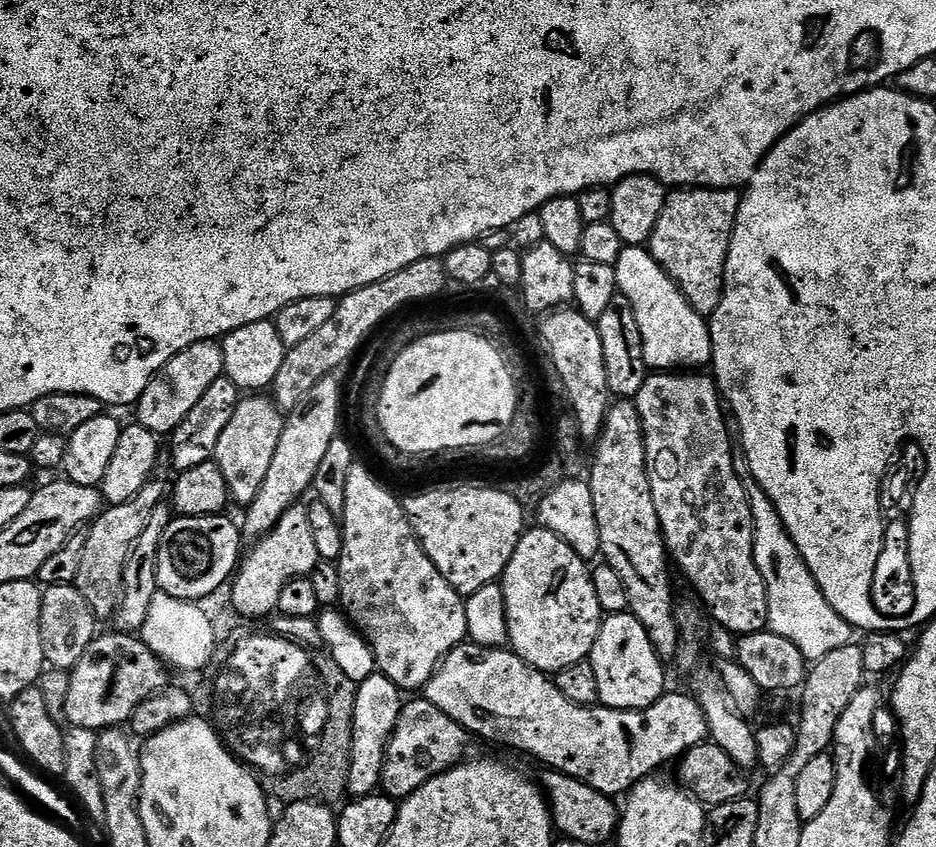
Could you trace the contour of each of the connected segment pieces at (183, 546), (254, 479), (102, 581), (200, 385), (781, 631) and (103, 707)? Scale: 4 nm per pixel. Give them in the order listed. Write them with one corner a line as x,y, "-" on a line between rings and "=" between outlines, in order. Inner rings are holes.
221,514
219,516
181,516
174,518
170,522
170,526
166,526
166,534
162,534
162,542
160,543
160,549
158,550
158,589
161,592
170,594
174,598
179,600
186,600
189,602
204,602
207,596
212,596
220,587
227,585
231,581
241,559
242,559
242,548
240,552
240,544
242,545
242,532
232,520
227,520
227,515
=
248,394
241,399
230,422
226,422
226,430
222,430
222,438
218,438
214,462
222,470
222,478
226,478
229,497
240,506
254,502
262,487
270,461
274,459
274,449
278,447
278,438
282,438
285,419
285,413
277,408
275,400
264,394
=
157,463
155,474
148,479
146,486
142,486
142,490
138,490
138,494
134,494
134,498
130,498
130,502
105,507
88,528
86,546
75,585
80,589
82,598
86,598
97,621
111,621
115,617
116,608
120,605
124,593
124,571
132,547
142,535
142,530
146,530
146,525
150,523
150,514
154,514
154,506
165,503
169,495
170,480
164,477
167,472
170,472
167,463
=
203,340
194,342
194,346
186,346
142,390
139,400
134,405
135,419
143,428
156,433
157,437
164,438
175,432
176,427
183,422
186,414
202,402
202,394
206,394
209,388
219,376
224,375
224,349
217,341
-
165,435
165,436
164,436
=
743,454
733,455
734,470
748,495
752,511
752,529
754,530
754,562
766,582
768,599
767,631
782,638
790,638
798,650
802,650
805,661
814,662
838,646
853,643
854,629
826,602
822,590
816,585
814,574
806,566
799,550
794,546
778,510
770,502
768,495
758,486
754,474
=
115,630
109,631
109,636
97,635
90,642
86,654
70,669
70,695
66,698
66,714
64,720
71,727
85,728
99,733
105,728
124,726
131,721
132,715
140,709
142,704
148,703
153,696
165,691
164,670
166,664
144,645
143,639
132,634
125,634

